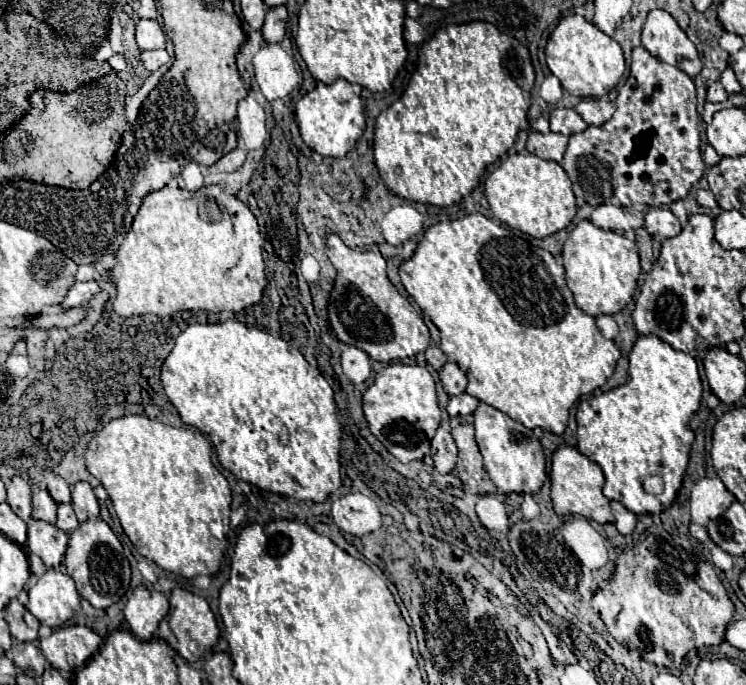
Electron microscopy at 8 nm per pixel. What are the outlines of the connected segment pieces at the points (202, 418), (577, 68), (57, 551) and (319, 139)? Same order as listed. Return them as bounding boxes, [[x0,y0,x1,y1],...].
[[161,319,342,501],[545,15,625,97],[27,519,67,569],[295,79,365,157]]

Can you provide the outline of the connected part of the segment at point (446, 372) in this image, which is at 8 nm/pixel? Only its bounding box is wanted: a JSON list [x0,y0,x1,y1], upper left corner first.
[439,361,467,395]

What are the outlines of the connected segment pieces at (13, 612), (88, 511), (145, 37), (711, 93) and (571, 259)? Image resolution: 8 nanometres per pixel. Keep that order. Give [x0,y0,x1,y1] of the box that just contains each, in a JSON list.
[[5,599,39,643],[71,483,99,523],[137,19,165,51],[707,81,727,103],[563,219,641,315]]

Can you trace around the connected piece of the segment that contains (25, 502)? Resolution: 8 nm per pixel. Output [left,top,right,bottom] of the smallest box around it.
[7,479,31,521]

